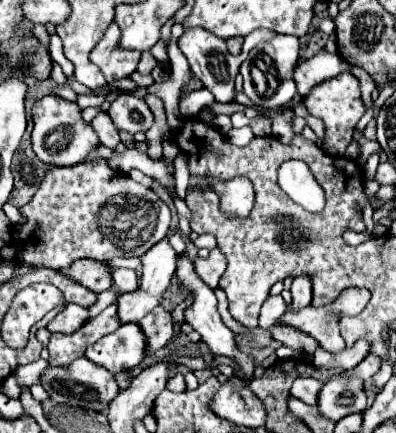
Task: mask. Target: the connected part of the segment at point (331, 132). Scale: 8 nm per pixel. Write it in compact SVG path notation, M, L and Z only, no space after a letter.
M346 71L344 75L336 75L332 79L326 79L324 83L316 85L304 99L302 103L306 105L308 113L314 117L320 117L326 125L324 131L324 141L322 141L322 149L328 151L328 155L344 155L346 147L352 141L352 131L356 127L356 123L360 121L360 117L364 115L364 105L360 99L360 81Z

